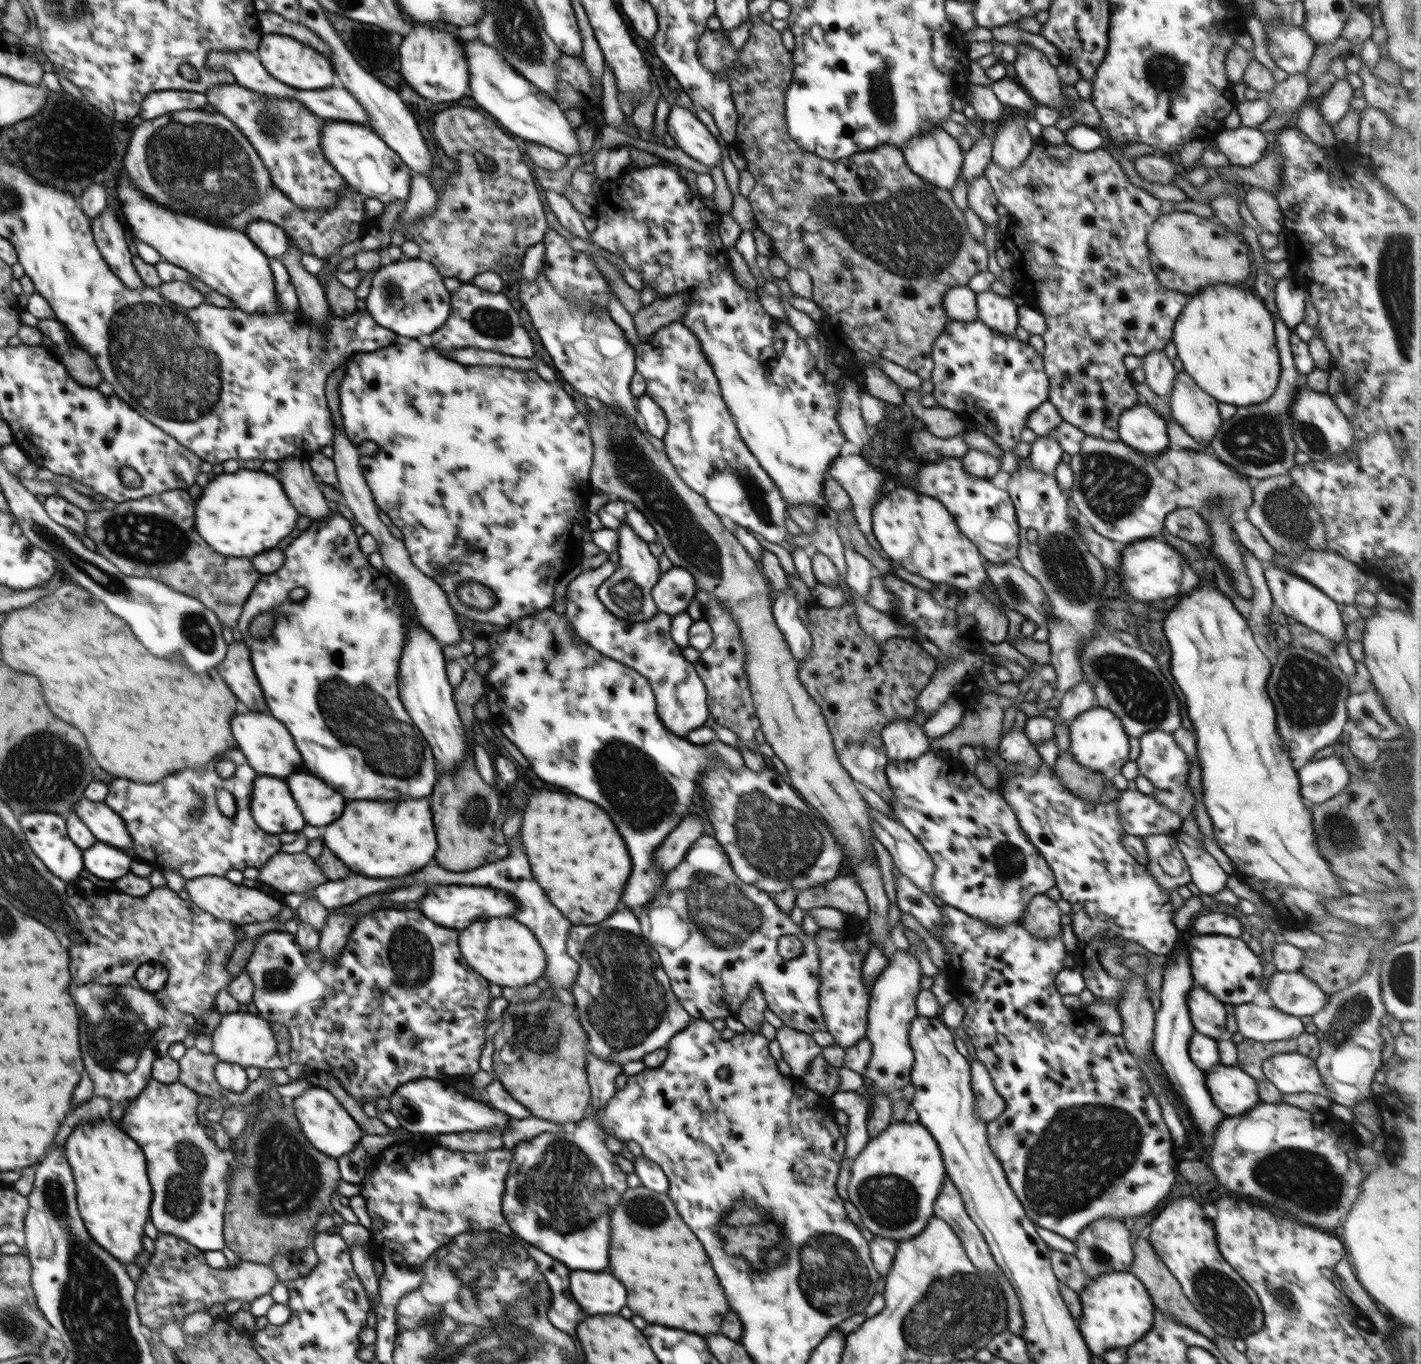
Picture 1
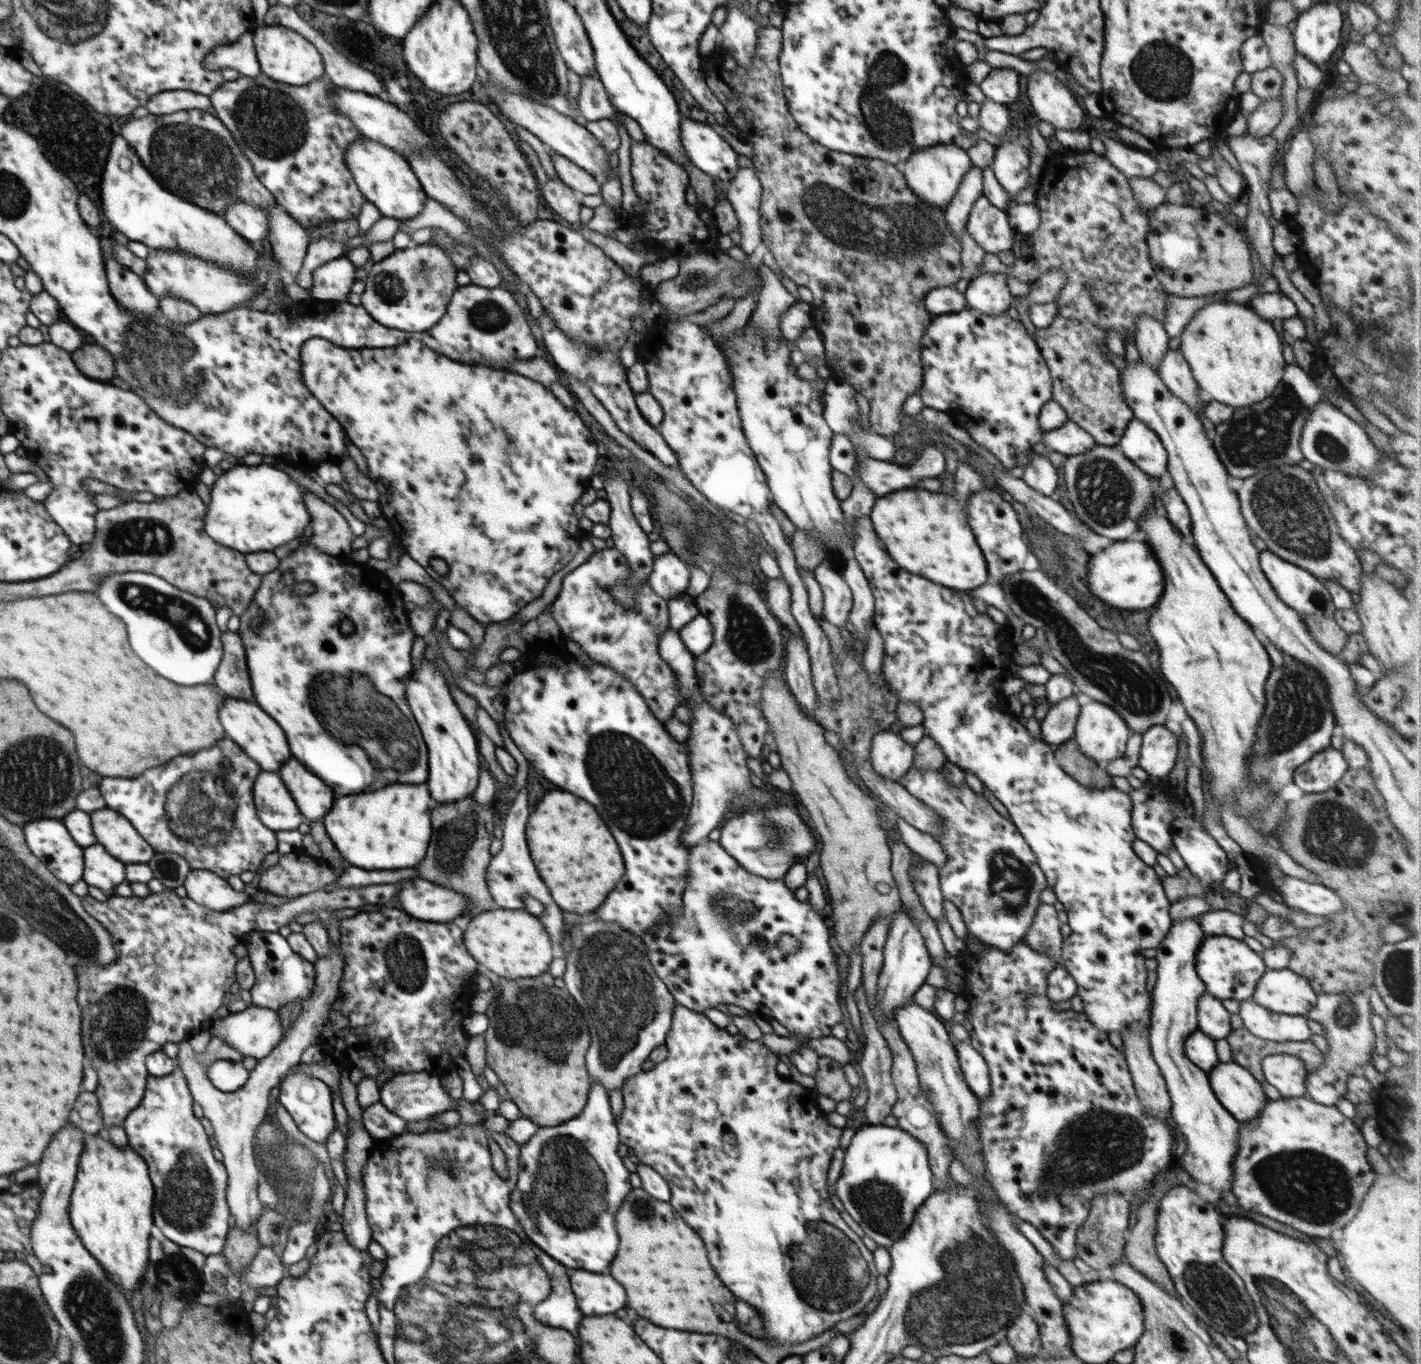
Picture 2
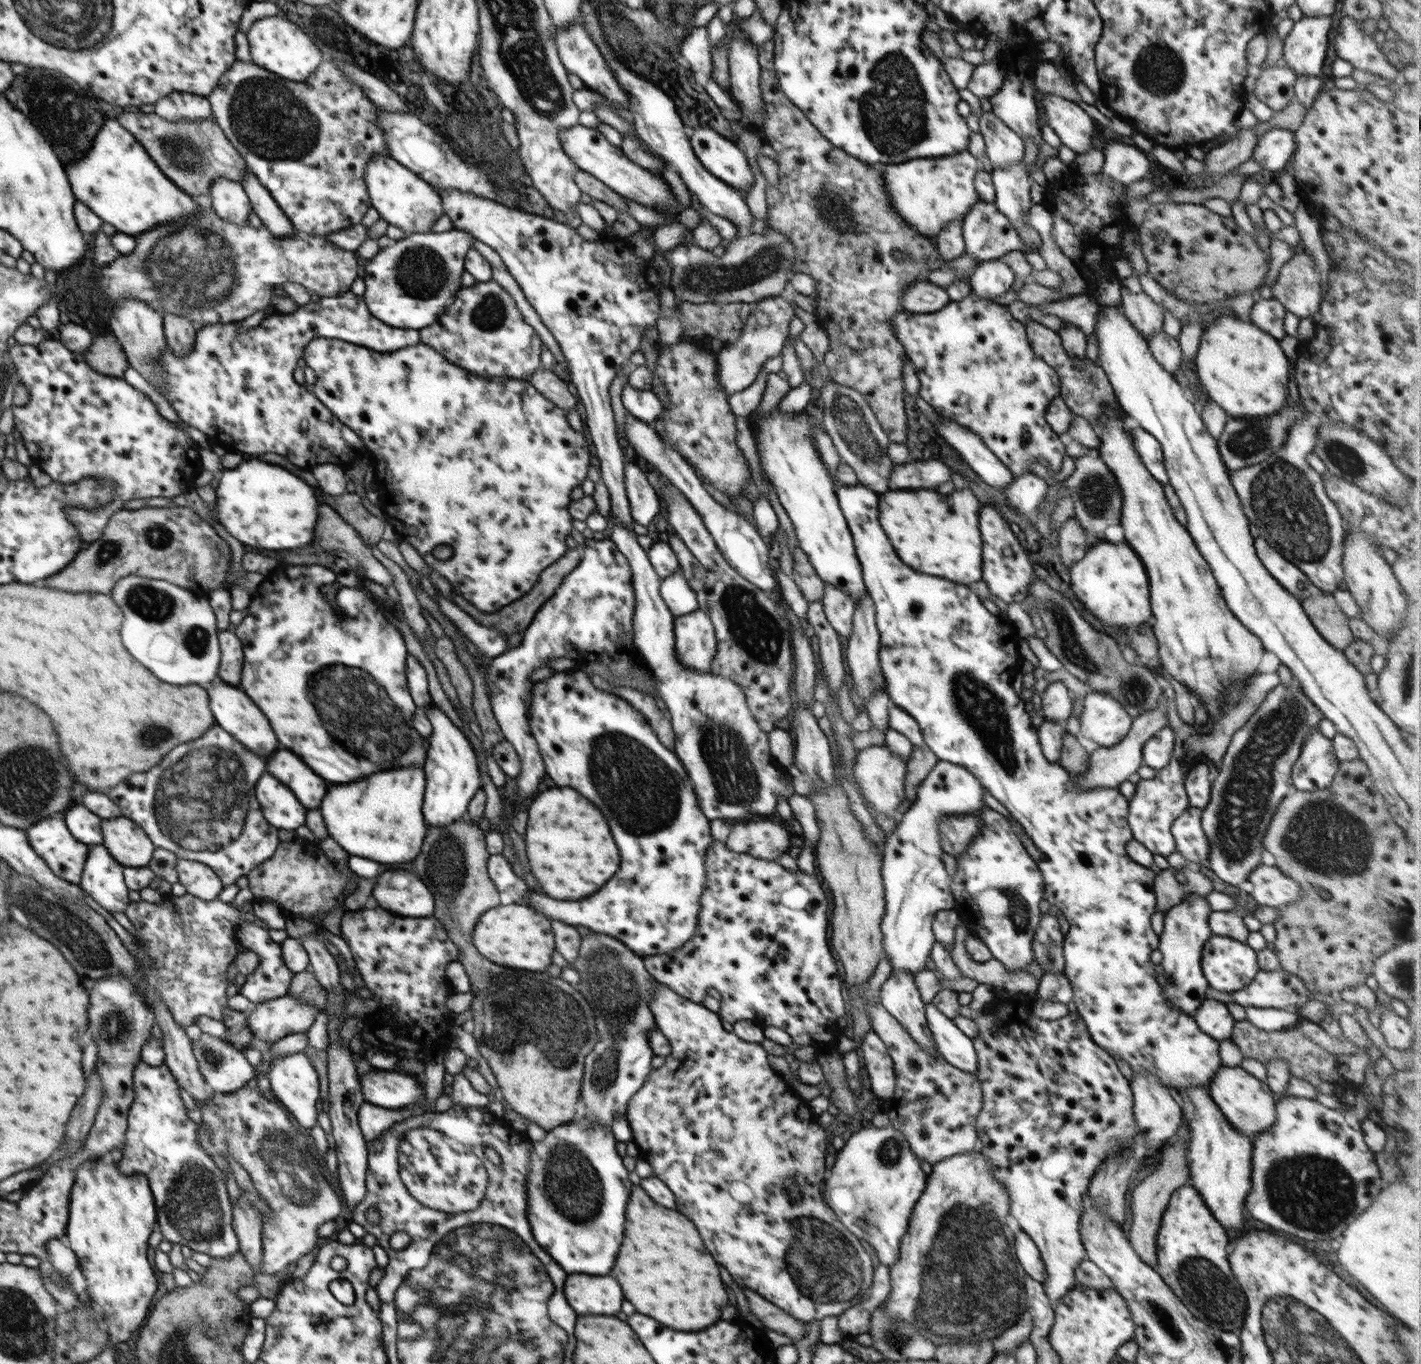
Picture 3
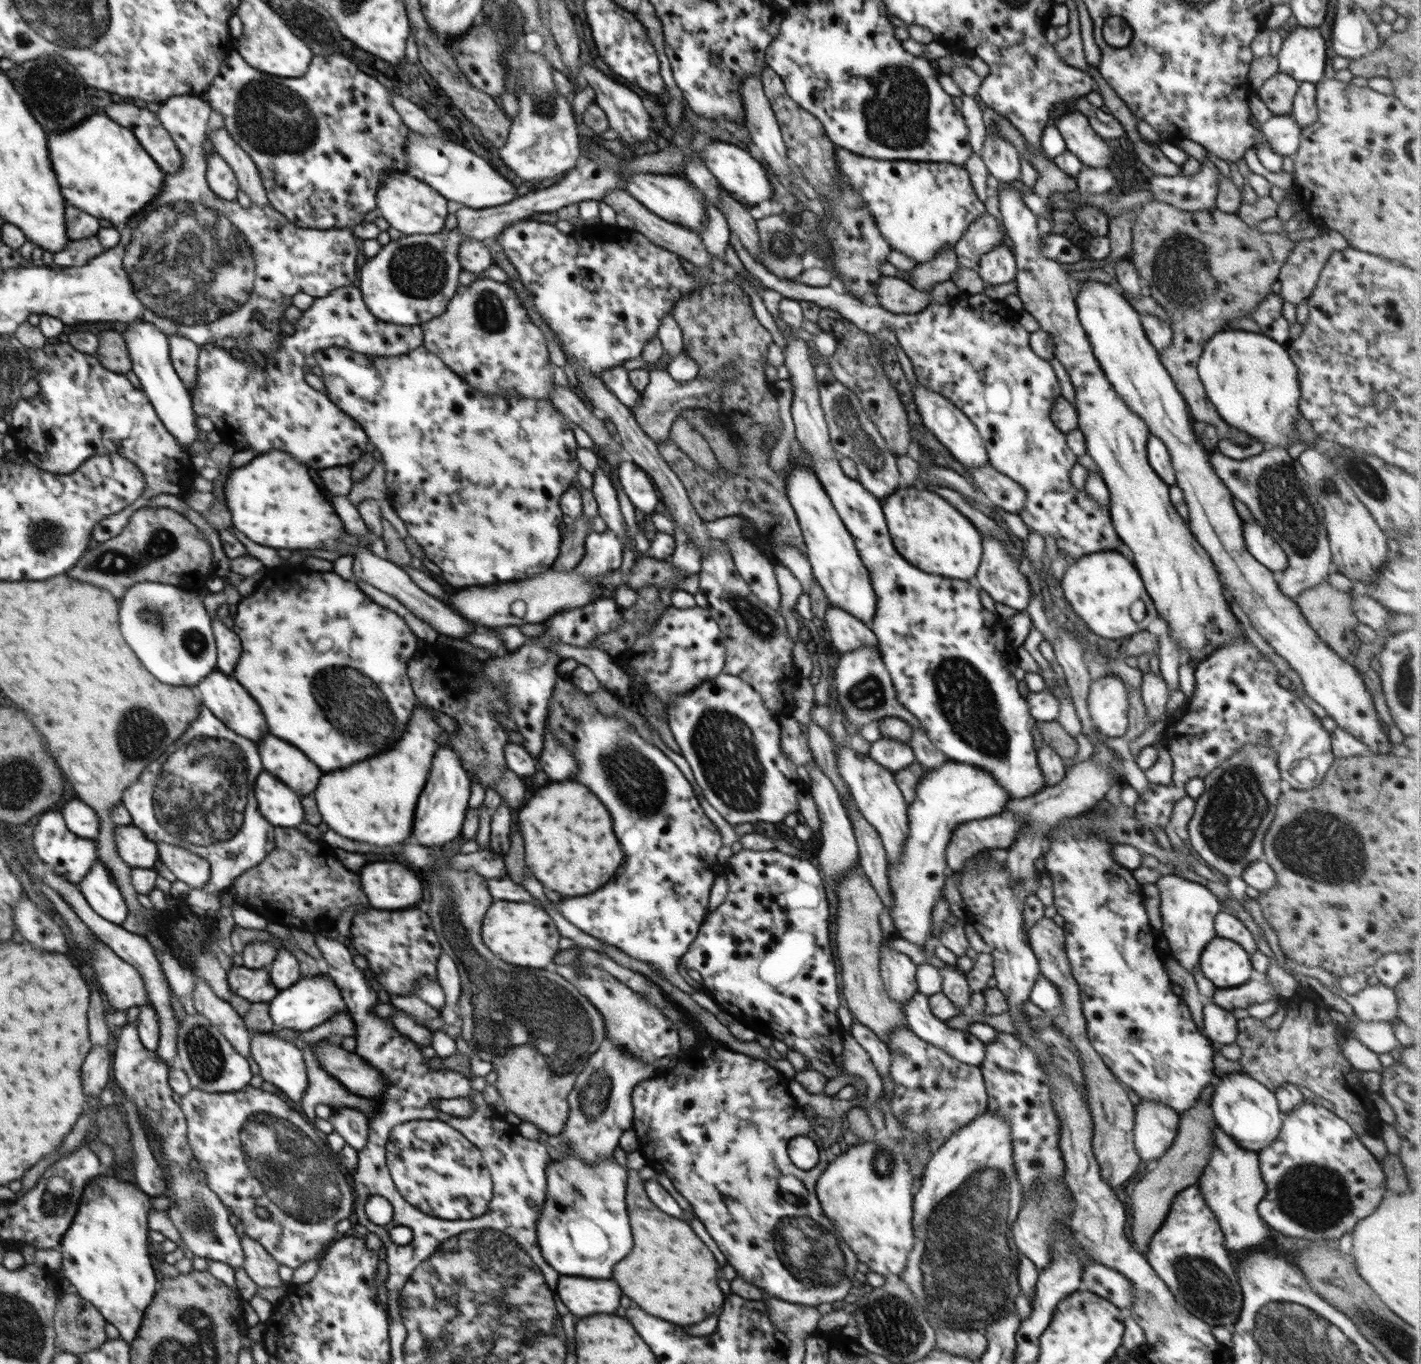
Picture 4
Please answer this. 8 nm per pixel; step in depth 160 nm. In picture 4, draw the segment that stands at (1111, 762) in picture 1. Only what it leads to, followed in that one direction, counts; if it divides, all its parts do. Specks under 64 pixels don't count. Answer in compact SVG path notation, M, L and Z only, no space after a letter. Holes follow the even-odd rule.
M1116 675L1092 681L1087 707L1094 726L1104 736L1125 737L1129 727L1127 685Z

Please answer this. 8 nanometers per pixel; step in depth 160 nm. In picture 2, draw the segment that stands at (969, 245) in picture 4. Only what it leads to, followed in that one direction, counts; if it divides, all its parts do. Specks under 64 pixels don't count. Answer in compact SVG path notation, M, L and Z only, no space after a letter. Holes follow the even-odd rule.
M980 195L972 205L968 220L967 230L970 236L986 251L998 254L1001 250L1012 249L1015 231L1011 228L1007 213L991 203L989 198Z

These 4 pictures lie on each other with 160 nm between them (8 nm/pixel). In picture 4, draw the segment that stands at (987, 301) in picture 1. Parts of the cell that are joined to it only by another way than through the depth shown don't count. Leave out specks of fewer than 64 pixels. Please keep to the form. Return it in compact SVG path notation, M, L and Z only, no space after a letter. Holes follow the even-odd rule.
M1004 244L984 254L979 262L977 273L988 284L1006 284L1014 281L1017 275L1015 254Z

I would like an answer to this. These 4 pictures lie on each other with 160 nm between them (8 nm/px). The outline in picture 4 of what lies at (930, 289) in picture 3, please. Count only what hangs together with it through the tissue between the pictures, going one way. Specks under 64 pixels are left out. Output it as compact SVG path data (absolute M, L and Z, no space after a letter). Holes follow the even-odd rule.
M884 276L879 280L877 294L879 305L892 314L916 314L930 302L930 292L916 290L908 281L897 276Z

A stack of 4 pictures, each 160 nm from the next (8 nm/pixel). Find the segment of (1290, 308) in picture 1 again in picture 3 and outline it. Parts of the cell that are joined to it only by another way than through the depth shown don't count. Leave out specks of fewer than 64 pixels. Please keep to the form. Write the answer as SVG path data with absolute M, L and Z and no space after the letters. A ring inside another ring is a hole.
M1274 297L1254 303L1249 319L1254 326L1270 333L1270 336L1281 340L1287 335L1284 328L1284 317L1287 308Z

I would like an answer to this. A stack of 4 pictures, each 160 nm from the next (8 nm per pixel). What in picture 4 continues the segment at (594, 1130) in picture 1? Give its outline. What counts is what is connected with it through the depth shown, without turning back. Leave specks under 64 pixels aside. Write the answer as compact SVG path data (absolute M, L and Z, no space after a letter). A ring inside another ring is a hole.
M562 1149L562 1159L547 1161L546 1200L537 1220L537 1236L542 1256L546 1262L564 1276L584 1278L612 1278L612 1268L632 1248L630 1218L625 1201L628 1173L614 1157L608 1157L597 1165L590 1166L577 1159L570 1149Z

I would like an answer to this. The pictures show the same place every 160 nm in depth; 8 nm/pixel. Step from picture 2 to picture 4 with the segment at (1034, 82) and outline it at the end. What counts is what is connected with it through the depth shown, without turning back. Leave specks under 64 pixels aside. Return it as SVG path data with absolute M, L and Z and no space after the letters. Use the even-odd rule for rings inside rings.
M1080 111L1066 112L1055 127L1060 131L1067 149L1081 160L1084 167L1102 168L1118 164L1112 157L1114 151L1090 127L1088 118Z

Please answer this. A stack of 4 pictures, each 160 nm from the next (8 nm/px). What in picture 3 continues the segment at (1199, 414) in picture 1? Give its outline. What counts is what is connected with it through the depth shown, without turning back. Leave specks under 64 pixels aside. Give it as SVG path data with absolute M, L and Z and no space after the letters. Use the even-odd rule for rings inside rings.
M1161 330L1161 332L1155 332L1147 343L1160 366L1174 377L1183 361L1182 349L1176 338Z

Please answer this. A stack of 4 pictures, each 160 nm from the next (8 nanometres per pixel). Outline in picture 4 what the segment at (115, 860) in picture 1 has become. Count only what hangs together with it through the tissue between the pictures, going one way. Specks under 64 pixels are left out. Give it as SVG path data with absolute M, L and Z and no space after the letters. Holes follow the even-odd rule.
M98 858L89 874L77 884L88 904L102 917L122 926L128 918L129 905L109 868Z

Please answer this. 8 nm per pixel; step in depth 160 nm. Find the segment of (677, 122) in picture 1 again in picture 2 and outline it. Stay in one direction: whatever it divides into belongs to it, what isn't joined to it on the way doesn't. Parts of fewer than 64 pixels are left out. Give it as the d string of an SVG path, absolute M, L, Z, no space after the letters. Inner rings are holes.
M684 117L680 140L691 163L714 180L727 183L738 174L739 154L710 125Z

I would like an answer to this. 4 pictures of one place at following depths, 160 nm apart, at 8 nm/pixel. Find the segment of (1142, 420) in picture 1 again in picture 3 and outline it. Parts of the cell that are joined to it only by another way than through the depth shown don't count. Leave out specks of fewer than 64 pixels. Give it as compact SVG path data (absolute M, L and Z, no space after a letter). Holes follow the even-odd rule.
M1138 424L1129 426L1132 446L1147 468L1147 471L1162 485L1169 483L1169 476L1164 464L1163 450L1155 436L1146 432Z

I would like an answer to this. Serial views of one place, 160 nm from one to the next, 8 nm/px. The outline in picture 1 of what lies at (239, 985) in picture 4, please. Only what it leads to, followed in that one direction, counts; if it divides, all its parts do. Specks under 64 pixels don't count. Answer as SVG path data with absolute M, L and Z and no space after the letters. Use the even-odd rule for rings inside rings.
M376 909L370 914L362 915L355 927L351 930L348 940L344 945L340 958L335 966L334 963L326 964L326 959L319 952L319 948L312 951L304 948L298 943L295 934L286 931L272 931L260 935L257 939L254 952L248 959L245 971L252 979L253 1002L258 1008L258 1014L268 1023L278 1023L284 1025L290 1031L290 1050L288 1063L302 1065L306 1071L324 1071L336 1077L342 1084L342 1088L358 1101L358 1104L365 1102L375 1102L381 1096L389 1099L399 1086L411 1080L428 1079L443 1080L446 1076L464 1076L464 1074L474 1075L480 1069L480 1054L486 1046L486 1028L488 1019L488 1007L492 1004L492 994L488 989L489 982L474 972L473 968L466 962L458 944L458 932L452 928L442 928L428 920L422 912L416 910L380 910Z

